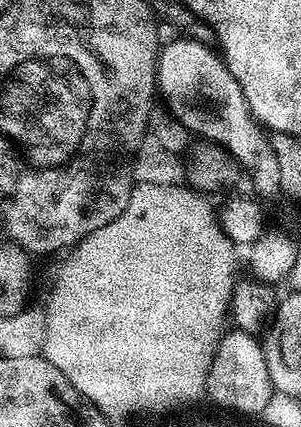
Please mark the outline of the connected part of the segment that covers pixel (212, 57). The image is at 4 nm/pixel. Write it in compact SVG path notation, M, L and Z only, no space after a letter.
M178 37L178 42L169 42L160 47L157 59L157 90L159 98L165 101L169 114L190 131L193 136L204 140L206 143L221 146L228 154L241 165L242 171L253 179L256 193L262 199L281 194L279 184L279 160L274 143L266 133L260 122L254 118L249 110L247 100L243 96L243 88L231 76L225 67L225 60L214 47L199 44L193 38Z

